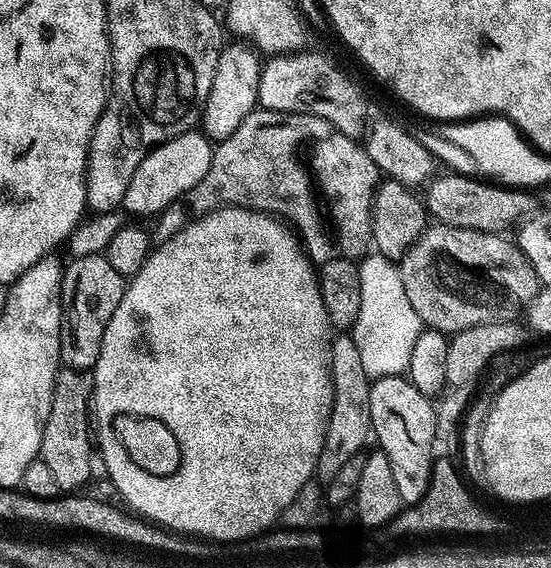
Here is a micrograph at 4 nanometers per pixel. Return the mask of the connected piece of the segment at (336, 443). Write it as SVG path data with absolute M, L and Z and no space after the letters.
M349 333L337 335L331 344L331 376L334 399L332 412L328 420L328 428L324 436L324 448L320 448L316 478L319 483L328 484L353 458L359 457L366 437L371 437L370 428L370 384L371 378L364 372L360 364L360 352L356 352L356 344Z

